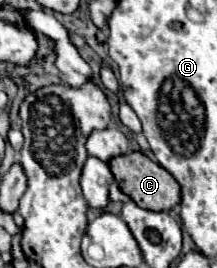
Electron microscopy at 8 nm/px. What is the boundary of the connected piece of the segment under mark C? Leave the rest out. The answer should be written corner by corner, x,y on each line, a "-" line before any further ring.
129,153
129,155
119,155
109,163
111,173
115,175
115,181
119,183
121,191
129,195
139,207
149,209
149,211
169,211
181,201
181,187
175,181
175,177
165,171
161,165
151,161
143,153

